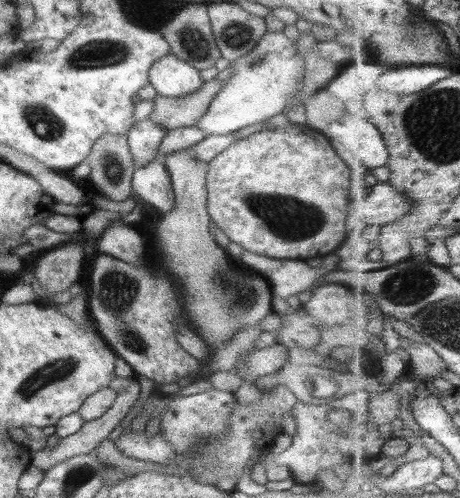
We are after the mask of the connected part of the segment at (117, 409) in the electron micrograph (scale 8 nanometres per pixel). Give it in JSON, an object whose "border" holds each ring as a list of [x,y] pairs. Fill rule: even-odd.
{"border":[[[136,375],[129,377],[129,380],[129,386],[117,392],[118,395],[115,397],[113,404],[101,416],[99,416],[99,418],[85,421],[82,428],[77,430],[77,432],[74,432],[69,436],[60,437],[54,447],[49,449],[41,448],[34,452],[31,451],[30,464],[45,472],[51,466],[55,466],[72,456],[95,451],[99,442],[105,440],[107,434],[109,434],[109,432],[121,422],[130,409],[130,406],[133,405],[134,400],[139,396],[139,383],[137,382]]]}

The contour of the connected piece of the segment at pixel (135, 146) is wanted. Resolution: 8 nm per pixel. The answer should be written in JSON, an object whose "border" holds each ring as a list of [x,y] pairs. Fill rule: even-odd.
{"border":[[[149,118],[137,121],[127,132],[127,142],[134,167],[147,164],[157,157],[157,145],[165,137],[163,129],[149,121]]]}

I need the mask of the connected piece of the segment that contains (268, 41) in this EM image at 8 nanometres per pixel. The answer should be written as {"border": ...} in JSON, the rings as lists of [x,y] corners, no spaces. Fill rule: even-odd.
{"border":[[[265,31],[249,52],[229,61],[228,68],[233,69],[233,73],[213,96],[205,114],[195,123],[205,136],[235,133],[239,128],[243,130],[246,126],[267,122],[280,114],[291,95],[295,95],[297,83],[304,74],[304,59],[297,53],[295,41],[287,38],[283,31]]]}

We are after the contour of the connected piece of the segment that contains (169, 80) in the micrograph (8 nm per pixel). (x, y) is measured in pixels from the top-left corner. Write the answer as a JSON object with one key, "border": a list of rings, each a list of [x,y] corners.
{"border":[[[171,53],[162,56],[159,60],[155,60],[151,68],[149,68],[147,80],[155,90],[156,95],[167,97],[187,96],[189,92],[197,91],[202,84],[199,73],[193,68],[193,65],[184,60],[179,60]]]}

